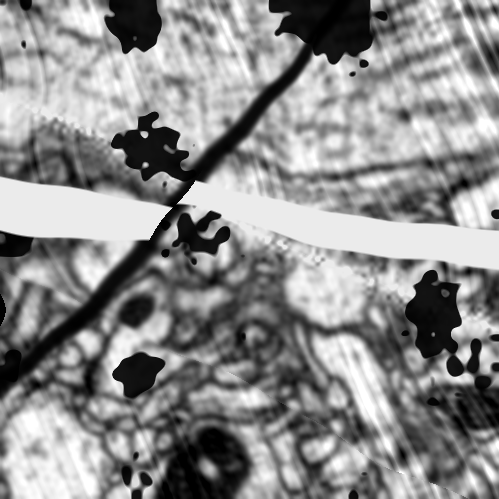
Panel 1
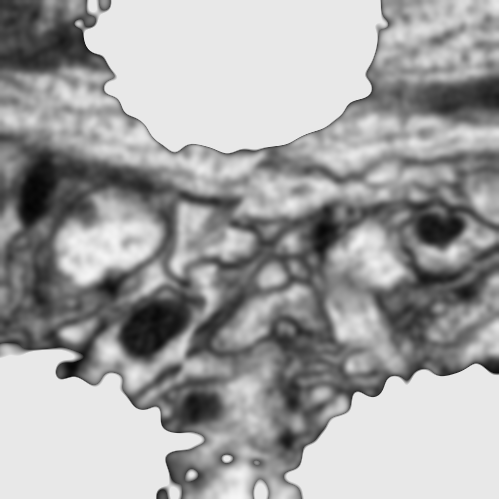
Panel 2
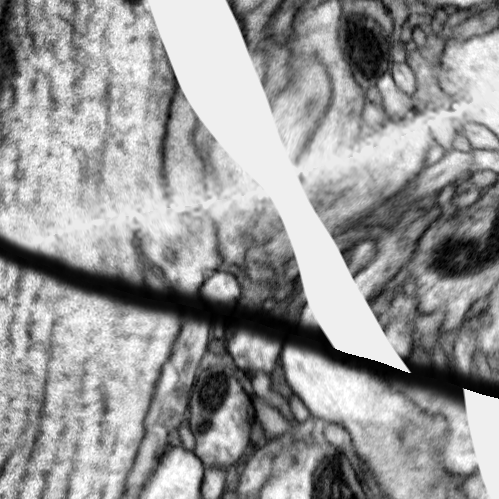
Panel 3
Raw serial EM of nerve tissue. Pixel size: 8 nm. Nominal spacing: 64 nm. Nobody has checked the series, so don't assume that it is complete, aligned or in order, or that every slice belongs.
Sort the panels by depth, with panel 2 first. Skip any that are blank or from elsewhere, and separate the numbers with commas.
2, 1, 3

